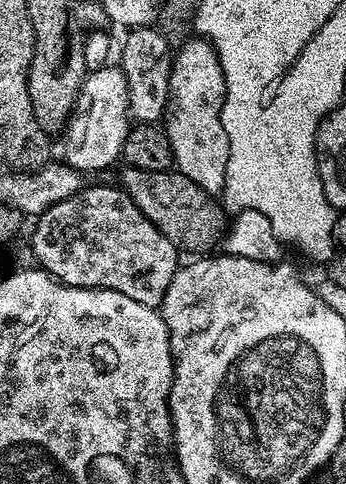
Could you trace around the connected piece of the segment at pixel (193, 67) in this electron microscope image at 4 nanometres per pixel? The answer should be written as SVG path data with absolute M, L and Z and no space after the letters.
M194 40L177 49L171 63L171 110L165 117L165 132L173 147L178 172L193 179L205 192L219 195L225 187L229 167L229 135L225 135L225 123L221 123L227 84L210 41Z

